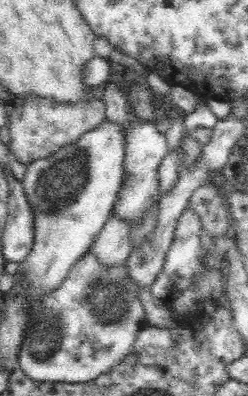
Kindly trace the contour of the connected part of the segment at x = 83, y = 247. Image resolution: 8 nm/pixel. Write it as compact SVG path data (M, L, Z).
M126 75L128 85L123 85L126 95L126 117L114 121L106 119L102 125L84 135L73 144L65 145L56 153L44 159L36 159L28 164L25 177L22 180L25 185L27 196L35 209L35 244L24 266L29 267L31 272L32 289L36 294L44 290L54 290L66 279L70 268L86 253L94 241L94 237L101 232L105 226L110 209L114 204L118 191L125 181L125 161L126 152L129 145L128 133L134 124L150 124L156 120L156 96L152 87L144 80L139 83L135 80L135 75Z

